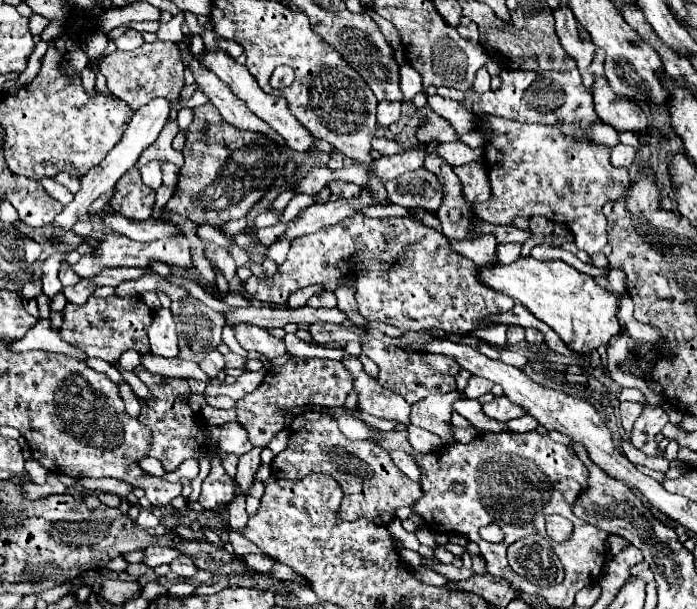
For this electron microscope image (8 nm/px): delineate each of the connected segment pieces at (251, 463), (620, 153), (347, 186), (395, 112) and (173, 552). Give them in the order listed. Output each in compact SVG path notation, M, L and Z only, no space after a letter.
M251 449L249 453L245 453L245 455L239 457L235 481L237 481L237 485L241 487L241 493L243 493L245 497L249 495L249 489L251 489L251 485L253 485L253 481L255 481L255 473L257 473L257 469L259 469L259 465L261 465L261 459L259 459L261 451L263 451L263 449Z
M619 143L617 147L611 149L611 165L613 167L631 167L633 165L633 159L635 159L635 149L633 147L627 147L623 143Z
M337 179L329 181L329 183L327 183L327 187L331 189L331 193L333 193L333 195L339 195L339 197L345 197L345 199L349 199L349 197L357 197L357 193L361 191L361 187L353 185L353 183L345 183L345 181L337 181Z
M381 101L377 105L377 123L383 127L389 127L391 123L395 123L399 119L399 113L401 113L401 103Z
M149 547L143 551L143 563L151 569L155 569L157 565L169 565L173 559L177 559L179 553L177 549L165 549L165 547Z

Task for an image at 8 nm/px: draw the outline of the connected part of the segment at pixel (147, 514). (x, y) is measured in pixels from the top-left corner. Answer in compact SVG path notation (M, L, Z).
M141 509L141 513L139 513L139 517L135 519L135 523L137 523L139 527L143 527L143 529L149 529L149 527L157 527L157 525L159 525L159 519L157 519L149 509Z

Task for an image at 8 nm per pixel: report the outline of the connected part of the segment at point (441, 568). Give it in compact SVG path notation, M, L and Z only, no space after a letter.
M437 563L431 567L433 571L437 571L439 575L443 575L445 579L451 579L451 581L461 581L469 575L473 575L473 569L467 569L467 567L453 567L453 565L443 565L443 563Z

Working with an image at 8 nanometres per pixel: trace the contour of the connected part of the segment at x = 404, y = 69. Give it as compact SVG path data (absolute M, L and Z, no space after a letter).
M407 63L399 67L399 87L401 87L401 93L403 93L405 101L413 99L419 91L423 91L421 75Z

